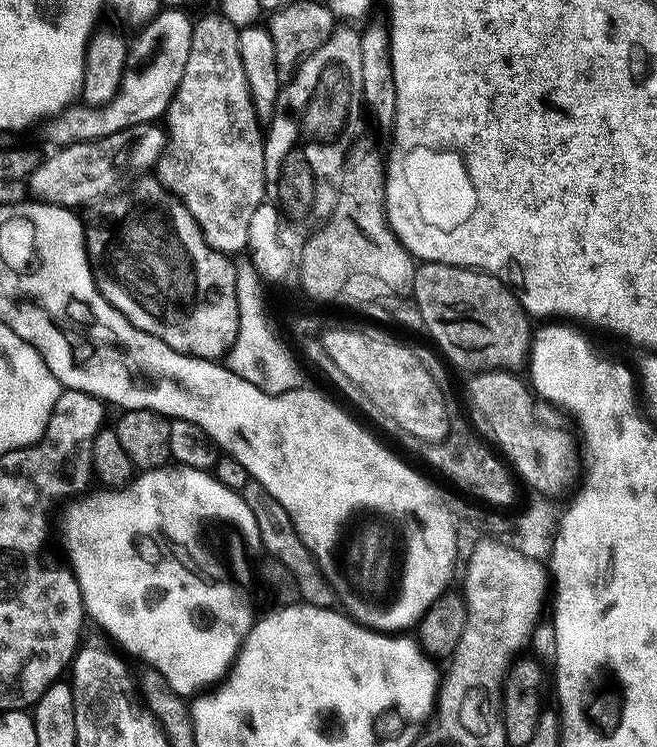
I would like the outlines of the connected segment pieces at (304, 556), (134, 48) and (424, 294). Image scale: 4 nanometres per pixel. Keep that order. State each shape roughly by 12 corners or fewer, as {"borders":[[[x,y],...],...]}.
{"borders":[[[254,479],[242,495],[259,543],[294,574],[309,604],[333,607],[332,588],[282,502]],[[160,10],[131,41],[120,88],[43,121],[52,146],[159,121],[182,82],[193,21]],[[424,262],[411,295],[469,373],[527,365],[533,321],[478,268]]]}

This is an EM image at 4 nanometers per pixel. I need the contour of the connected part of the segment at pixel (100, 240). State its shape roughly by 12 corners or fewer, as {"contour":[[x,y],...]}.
{"contour":[[179,195],[82,212],[96,289],[203,360],[240,325],[233,257]]}

